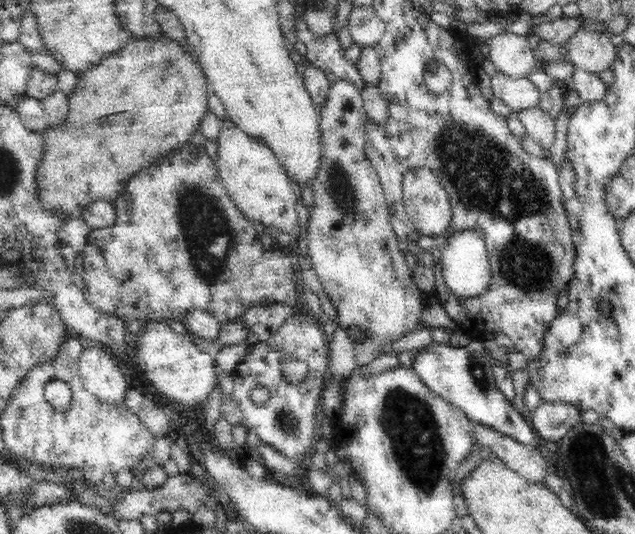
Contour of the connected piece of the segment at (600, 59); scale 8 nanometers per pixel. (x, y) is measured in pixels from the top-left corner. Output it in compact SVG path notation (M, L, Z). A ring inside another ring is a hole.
M581 27L570 37L569 55L567 59L574 67L600 75L603 71L613 67L617 58L617 51L610 34L594 30L584 30Z

